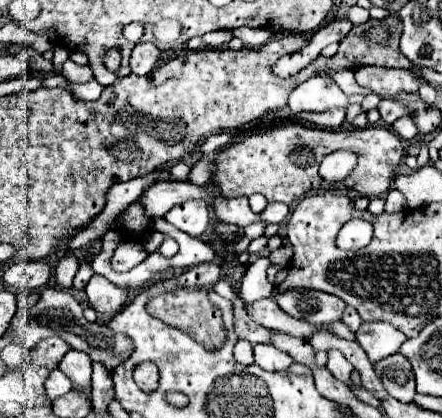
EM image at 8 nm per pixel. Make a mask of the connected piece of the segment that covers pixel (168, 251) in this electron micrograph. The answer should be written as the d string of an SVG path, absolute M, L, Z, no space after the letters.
M167 236L167 238L163 240L163 244L157 248L157 252L159 252L161 256L165 256L165 258L173 258L173 256L177 254L177 250L179 250L179 246L177 246L177 242L175 242L171 236Z

